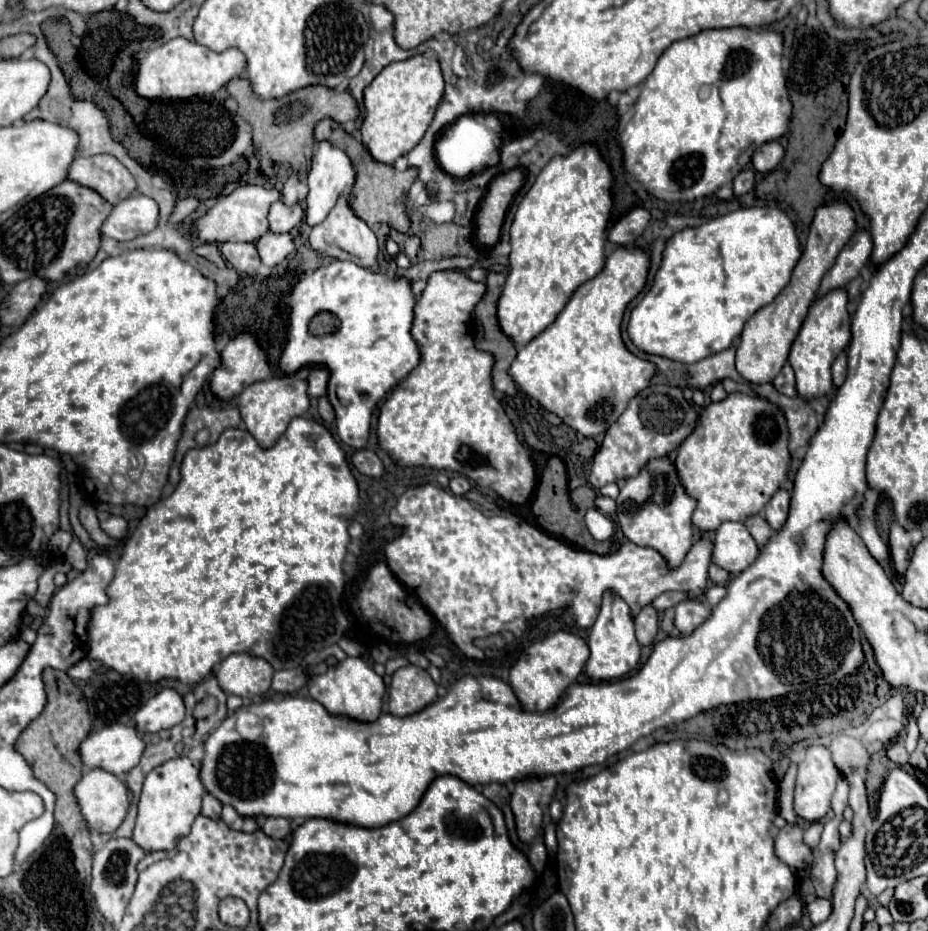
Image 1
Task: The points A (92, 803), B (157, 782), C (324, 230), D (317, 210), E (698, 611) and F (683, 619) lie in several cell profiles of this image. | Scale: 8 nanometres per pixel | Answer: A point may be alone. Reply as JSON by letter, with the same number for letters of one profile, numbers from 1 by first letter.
{"A":1,"B":2,"C":3,"D":4,"E":5,"F":5}

